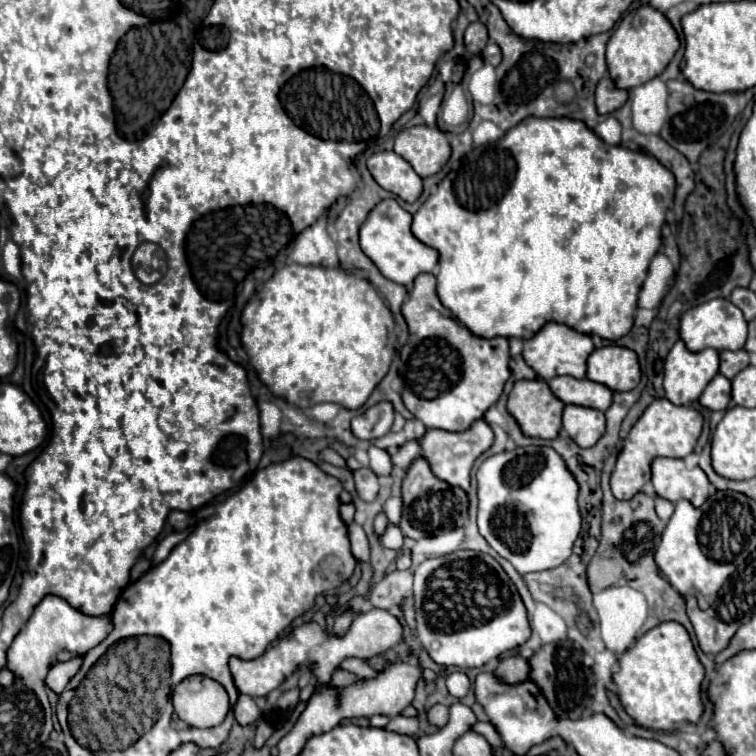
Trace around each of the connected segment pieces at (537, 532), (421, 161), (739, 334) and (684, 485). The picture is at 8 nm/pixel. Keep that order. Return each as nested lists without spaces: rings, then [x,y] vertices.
[[[527,445],[517,447],[513,451],[503,451],[499,455],[491,455],[477,469],[477,483],[479,483],[477,491],[479,533],[521,575],[527,575],[531,571],[553,569],[571,555],[573,541],[581,529],[581,513],[577,505],[579,485],[575,483],[575,477],[571,475],[571,471],[567,471],[563,457],[555,449],[545,445]]]
[[[417,125],[403,129],[397,135],[395,153],[407,159],[421,177],[429,177],[447,163],[451,147],[441,129]]]
[[[711,299],[707,303],[701,303],[681,317],[681,339],[691,351],[701,351],[705,347],[713,347],[717,351],[723,349],[743,349],[747,339],[747,321],[739,307],[735,307],[727,299]]]
[[[657,457],[651,465],[651,481],[659,497],[673,503],[679,499],[689,499],[695,507],[701,507],[709,497],[711,483],[701,467],[687,469],[683,459]]]

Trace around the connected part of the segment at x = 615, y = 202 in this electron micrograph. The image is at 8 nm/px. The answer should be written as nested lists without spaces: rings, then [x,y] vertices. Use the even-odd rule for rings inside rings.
[[[527,117],[527,119],[523,119],[523,123],[517,123],[513,129],[509,129],[509,131],[503,135],[503,139],[499,139],[497,143],[485,145],[485,147],[473,147],[473,151],[465,155],[461,167],[459,167],[457,171],[451,171],[451,173],[439,183],[437,193],[433,193],[433,195],[421,205],[421,209],[413,215],[413,235],[415,235],[419,241],[423,241],[425,245],[429,245],[429,247],[433,247],[433,249],[437,249],[437,251],[441,253],[441,257],[439,257],[439,275],[437,275],[437,295],[439,295],[441,303],[443,303],[471,333],[475,333],[475,335],[479,335],[479,337],[487,337],[487,339],[499,337],[499,335],[501,335],[501,337],[529,339],[529,337],[533,337],[547,321],[555,321],[555,323],[569,325],[569,327],[573,327],[573,329],[577,329],[577,331],[581,331],[581,333],[587,333],[587,335],[589,335],[589,333],[595,333],[595,335],[599,335],[601,339],[617,341],[619,337],[627,335],[627,333],[631,331],[631,327],[633,327],[633,315],[635,315],[635,309],[637,309],[639,291],[641,285],[643,285],[643,281],[645,281],[645,277],[647,277],[649,261],[651,261],[651,259],[655,257],[655,253],[661,249],[661,227],[663,227],[663,223],[665,223],[667,209],[669,209],[671,203],[673,203],[673,195],[675,195],[675,177],[673,177],[671,171],[667,171],[653,155],[647,155],[647,153],[641,153],[641,151],[633,151],[633,149],[627,149],[627,147],[623,147],[623,145],[607,145],[607,143],[605,143],[603,139],[599,139],[585,123],[579,123],[579,121],[575,121],[575,119],[539,119],[539,117]]]

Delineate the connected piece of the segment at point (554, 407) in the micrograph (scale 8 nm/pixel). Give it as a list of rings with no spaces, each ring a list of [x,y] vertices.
[[[545,379],[515,381],[507,399],[509,413],[517,419],[523,433],[539,439],[555,439],[561,431],[565,403],[553,395]]]

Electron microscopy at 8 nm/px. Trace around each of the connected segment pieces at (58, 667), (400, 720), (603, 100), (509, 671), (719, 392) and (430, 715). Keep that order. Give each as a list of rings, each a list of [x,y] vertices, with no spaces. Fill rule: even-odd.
[[[79,655],[79,657],[75,657],[75,659],[69,659],[69,661],[63,661],[63,663],[55,663],[53,667],[51,667],[51,671],[49,671],[49,675],[47,675],[47,685],[59,695],[65,687],[67,687],[67,683],[69,683],[69,679],[81,669],[81,665],[83,665],[83,657]]]
[[[397,715],[397,717],[389,719],[389,723],[385,725],[385,729],[393,731],[393,733],[401,733],[401,735],[415,735],[417,729],[419,729],[419,721],[417,721],[417,717]]]
[[[605,75],[595,91],[595,103],[597,103],[597,111],[607,115],[613,113],[615,109],[619,109],[621,105],[625,105],[629,93],[625,89],[617,89],[613,79],[609,75]]]
[[[509,657],[499,663],[495,673],[505,683],[519,683],[519,681],[529,679],[529,665],[521,657]]]
[[[717,373],[715,379],[701,393],[699,401],[703,407],[709,407],[711,411],[725,409],[731,403],[731,381],[725,375]]]
[[[433,705],[427,711],[427,719],[429,719],[429,723],[433,723],[437,727],[445,727],[447,721],[449,721],[449,707],[445,707],[445,705]]]

